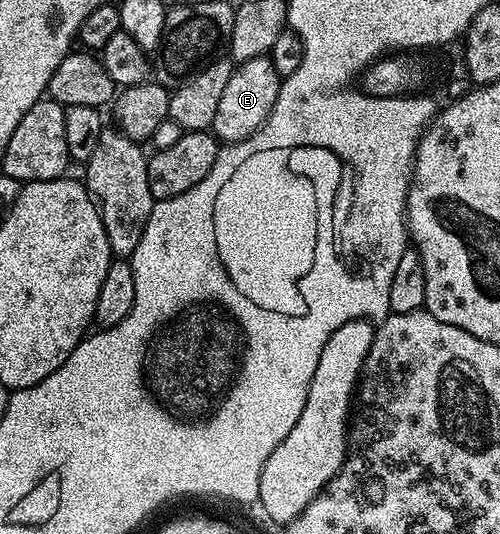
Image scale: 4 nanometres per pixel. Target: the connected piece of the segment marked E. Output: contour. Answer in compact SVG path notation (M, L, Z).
M271 57L251 58L239 63L238 68L232 71L226 89L222 91L222 101L218 104L218 112L214 112L211 133L224 144L245 142L270 116L278 101L281 81L280 73L274 68Z

